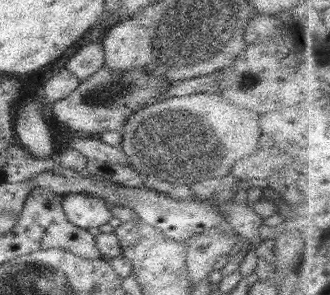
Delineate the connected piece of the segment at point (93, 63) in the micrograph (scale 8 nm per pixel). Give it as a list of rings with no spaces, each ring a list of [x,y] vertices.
[[[93,42],[77,49],[67,61],[65,68],[81,81],[89,78],[103,66],[105,66],[105,48],[103,44]]]

